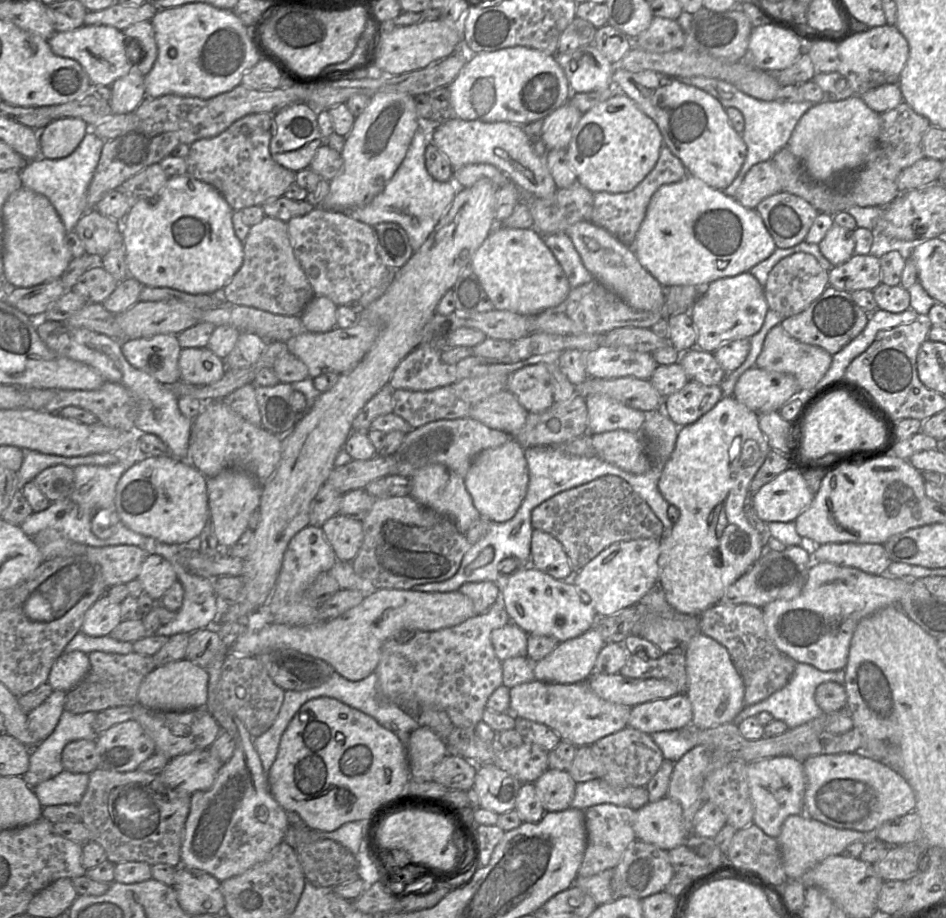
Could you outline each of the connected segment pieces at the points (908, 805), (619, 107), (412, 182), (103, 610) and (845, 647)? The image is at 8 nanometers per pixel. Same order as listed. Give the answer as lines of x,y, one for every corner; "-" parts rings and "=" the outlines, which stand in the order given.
859,753
818,755
803,762
806,775
804,814
826,825
874,833
888,820
916,808
916,795
908,782
881,762
=
624,93
583,113
566,148
577,182
593,193
633,190
655,167
663,146
657,124
=
424,124
414,134
404,160
384,190
365,207
338,212
344,212
371,227
383,222
396,223
406,231
413,251
418,251
451,205
459,189
453,179
439,182
428,173
425,166
425,150
428,144
430,126
=
104,594
85,613
81,631
92,637
107,636
122,620
121,604
=
813,562
806,583
797,596
772,601
762,608
768,636
781,652
797,662
809,664
821,671
844,669
858,623
885,607
899,605
901,598
910,589
910,581
911,579
890,575
876,576
855,567
830,562

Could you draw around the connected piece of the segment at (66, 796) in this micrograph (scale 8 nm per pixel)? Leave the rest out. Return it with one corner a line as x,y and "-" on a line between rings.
63,770
53,778
41,782
33,788
42,807
79,804
86,792
89,774
72,773

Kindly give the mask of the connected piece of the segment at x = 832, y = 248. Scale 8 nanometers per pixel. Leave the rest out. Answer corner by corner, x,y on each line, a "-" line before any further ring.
834,224
818,246
822,255
833,266
843,264
855,254
853,231

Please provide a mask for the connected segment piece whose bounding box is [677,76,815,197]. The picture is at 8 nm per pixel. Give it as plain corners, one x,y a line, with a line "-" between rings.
696,76
677,79
685,84
695,86
709,93
715,97
724,108
735,107
743,114
745,126
741,135
747,146
747,155
735,180
730,186
723,190
726,195
731,197
735,197
738,187
751,167
760,162
771,160
778,151
787,146
798,120
807,110
815,105
810,101
787,103
777,100
758,100
740,91
734,84
715,78

